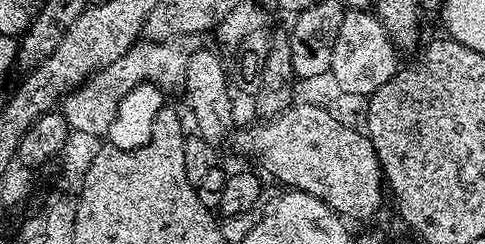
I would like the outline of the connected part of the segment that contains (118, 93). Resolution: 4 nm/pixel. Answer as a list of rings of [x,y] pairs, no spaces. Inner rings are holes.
[[[137,41],[132,44],[131,49],[122,53],[122,57],[118,57],[118,61],[114,61],[114,65],[106,65],[100,71],[95,71],[87,81],[75,91],[70,92],[62,101],[62,114],[69,128],[73,132],[81,131],[84,135],[107,136],[110,121],[114,121],[116,116],[116,106],[122,101],[122,97],[126,97],[126,93],[130,93],[130,89],[143,83],[155,83],[161,89],[179,88],[184,81],[186,66],[186,55],[185,52],[180,52],[180,45],[176,41]]]

